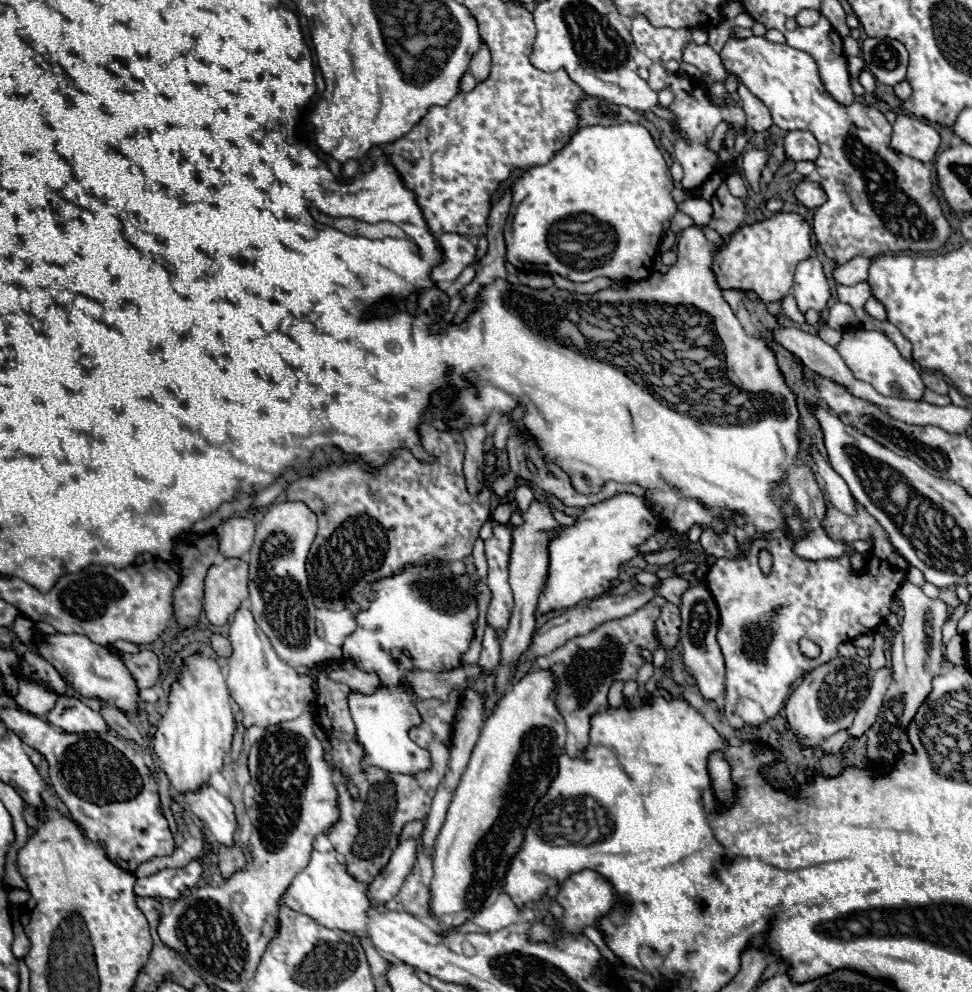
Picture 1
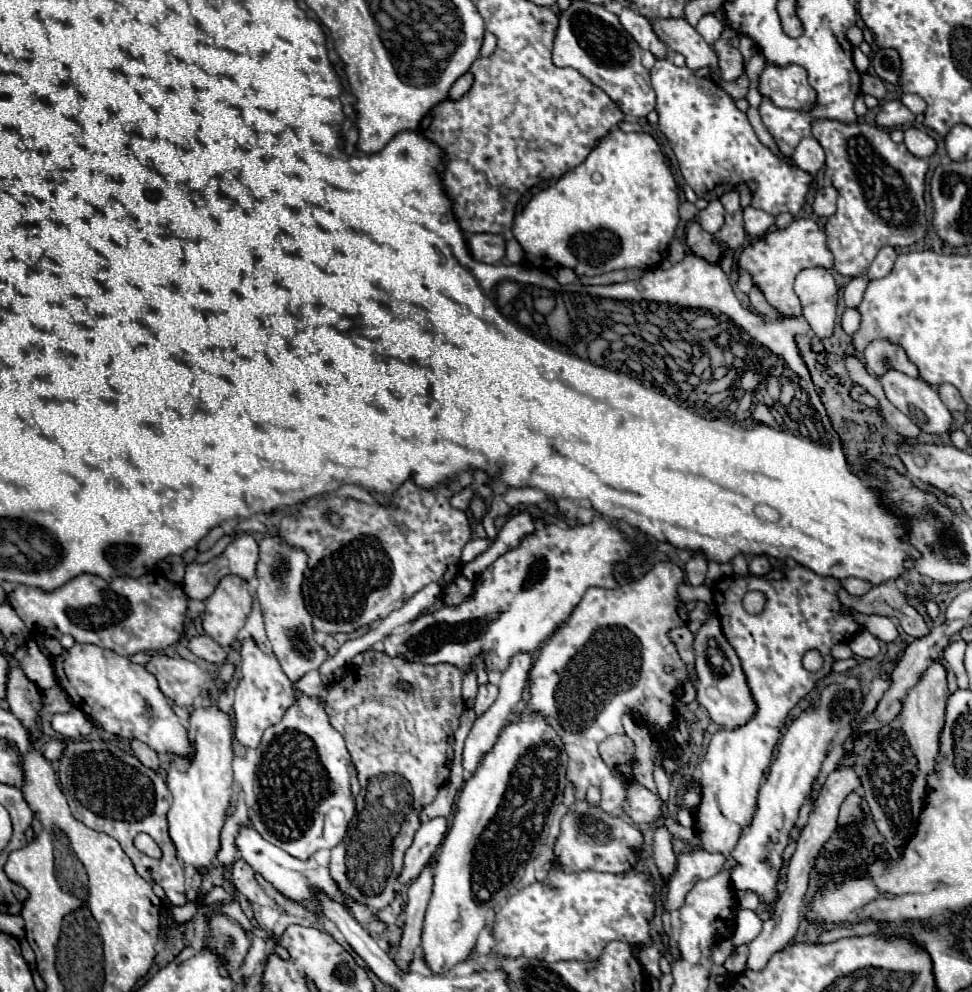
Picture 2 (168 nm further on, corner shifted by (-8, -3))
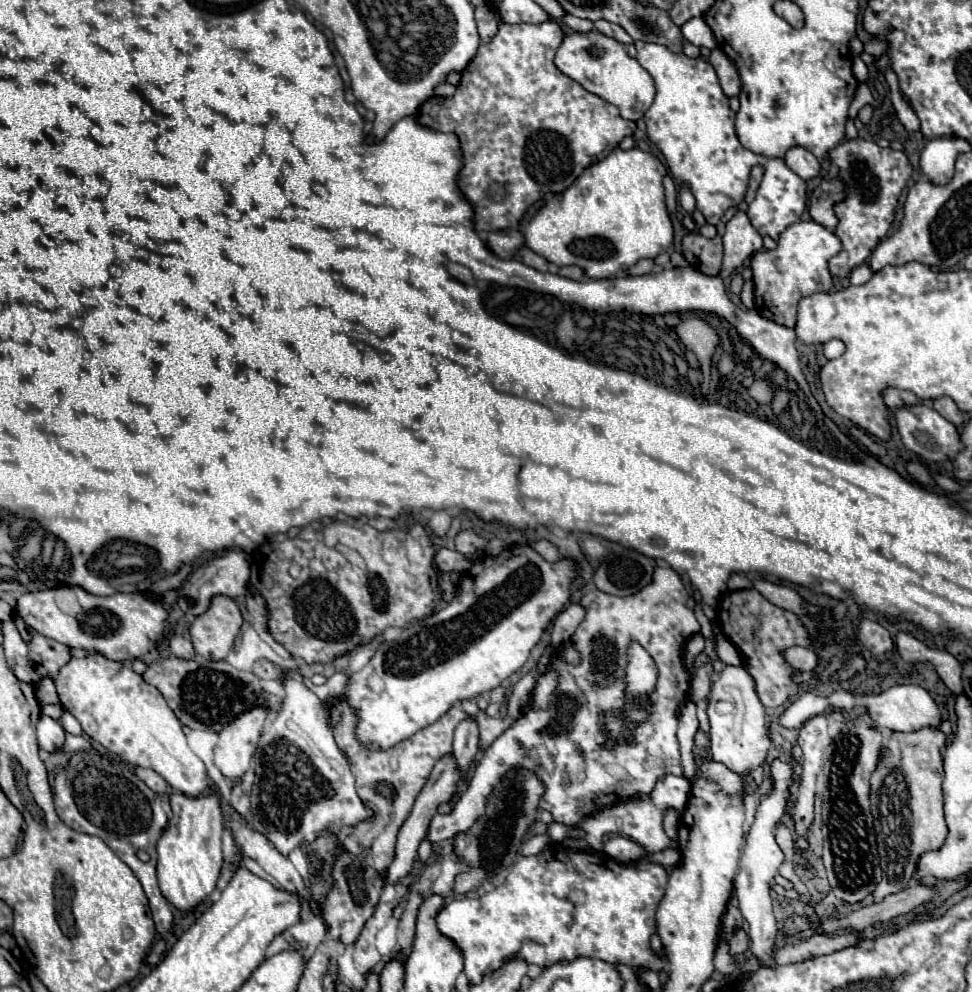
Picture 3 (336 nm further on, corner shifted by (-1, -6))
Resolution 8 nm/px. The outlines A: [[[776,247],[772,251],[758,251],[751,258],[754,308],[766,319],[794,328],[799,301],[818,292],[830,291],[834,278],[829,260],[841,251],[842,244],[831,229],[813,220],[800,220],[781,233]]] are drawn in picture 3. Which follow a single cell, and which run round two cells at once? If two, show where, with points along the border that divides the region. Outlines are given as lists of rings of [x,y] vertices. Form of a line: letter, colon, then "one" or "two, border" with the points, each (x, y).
A: one

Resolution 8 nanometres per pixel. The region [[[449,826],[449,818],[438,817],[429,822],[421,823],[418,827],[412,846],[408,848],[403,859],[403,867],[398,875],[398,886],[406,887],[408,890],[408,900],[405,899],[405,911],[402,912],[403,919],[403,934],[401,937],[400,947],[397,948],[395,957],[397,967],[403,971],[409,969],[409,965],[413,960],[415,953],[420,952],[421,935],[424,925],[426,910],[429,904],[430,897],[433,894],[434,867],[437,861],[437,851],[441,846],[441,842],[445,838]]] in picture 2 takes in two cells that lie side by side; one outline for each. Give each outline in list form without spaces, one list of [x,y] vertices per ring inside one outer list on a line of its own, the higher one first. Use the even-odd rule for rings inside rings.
[[[438,817],[418,827],[412,846],[408,848],[403,859],[403,867],[398,875],[398,886],[409,886],[427,864],[430,856],[437,853],[445,838],[449,826],[449,818]]]
[[[437,853],[430,856],[419,876],[405,888],[405,890],[408,890],[408,900],[404,900],[405,911],[402,912],[403,934],[400,947],[397,948],[396,955],[393,957],[397,967],[403,971],[409,969],[413,956],[420,952],[426,910],[433,894],[436,861]]]

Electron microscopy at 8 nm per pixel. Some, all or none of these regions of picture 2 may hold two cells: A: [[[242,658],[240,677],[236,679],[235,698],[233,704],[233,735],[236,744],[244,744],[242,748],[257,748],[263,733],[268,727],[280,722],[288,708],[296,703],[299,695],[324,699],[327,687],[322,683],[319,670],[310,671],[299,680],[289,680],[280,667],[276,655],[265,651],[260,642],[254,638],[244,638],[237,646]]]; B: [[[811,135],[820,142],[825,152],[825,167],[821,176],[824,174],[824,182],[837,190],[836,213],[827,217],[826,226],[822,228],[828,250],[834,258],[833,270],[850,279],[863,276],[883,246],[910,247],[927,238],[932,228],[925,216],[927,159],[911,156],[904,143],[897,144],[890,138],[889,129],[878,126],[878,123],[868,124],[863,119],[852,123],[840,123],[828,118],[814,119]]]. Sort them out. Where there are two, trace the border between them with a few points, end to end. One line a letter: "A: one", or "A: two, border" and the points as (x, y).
A: one
B: one

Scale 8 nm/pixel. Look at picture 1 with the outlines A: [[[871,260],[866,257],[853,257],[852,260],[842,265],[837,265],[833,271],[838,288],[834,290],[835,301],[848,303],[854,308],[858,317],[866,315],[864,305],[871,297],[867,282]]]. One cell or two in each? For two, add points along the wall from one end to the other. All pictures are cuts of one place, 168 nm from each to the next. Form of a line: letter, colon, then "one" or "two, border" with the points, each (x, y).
A: two, border (866, 282), (862, 281), (850, 285), (838, 284)

